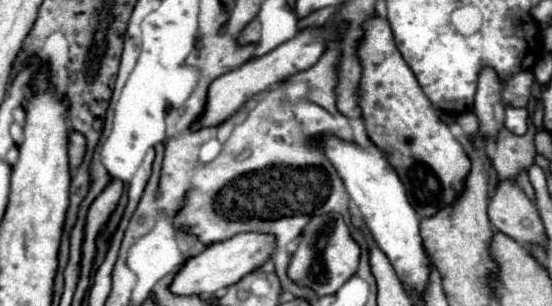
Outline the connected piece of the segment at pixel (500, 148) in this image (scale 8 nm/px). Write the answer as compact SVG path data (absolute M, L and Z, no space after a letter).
M501 128L495 138L495 154L491 164L499 178L515 180L519 172L527 170L533 164L535 148L533 148L533 130L527 136L515 136L507 128Z

